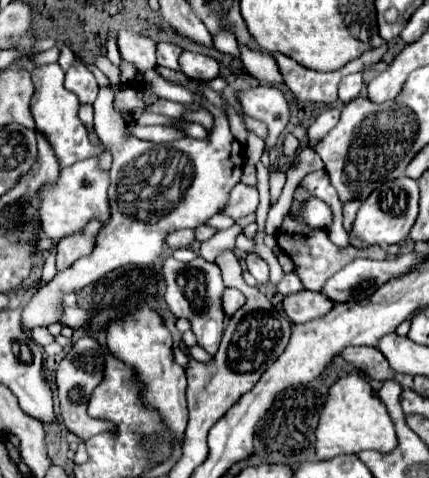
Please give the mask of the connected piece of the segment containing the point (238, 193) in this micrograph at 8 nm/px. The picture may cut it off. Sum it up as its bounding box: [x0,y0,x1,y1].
[222,184,258,220]

